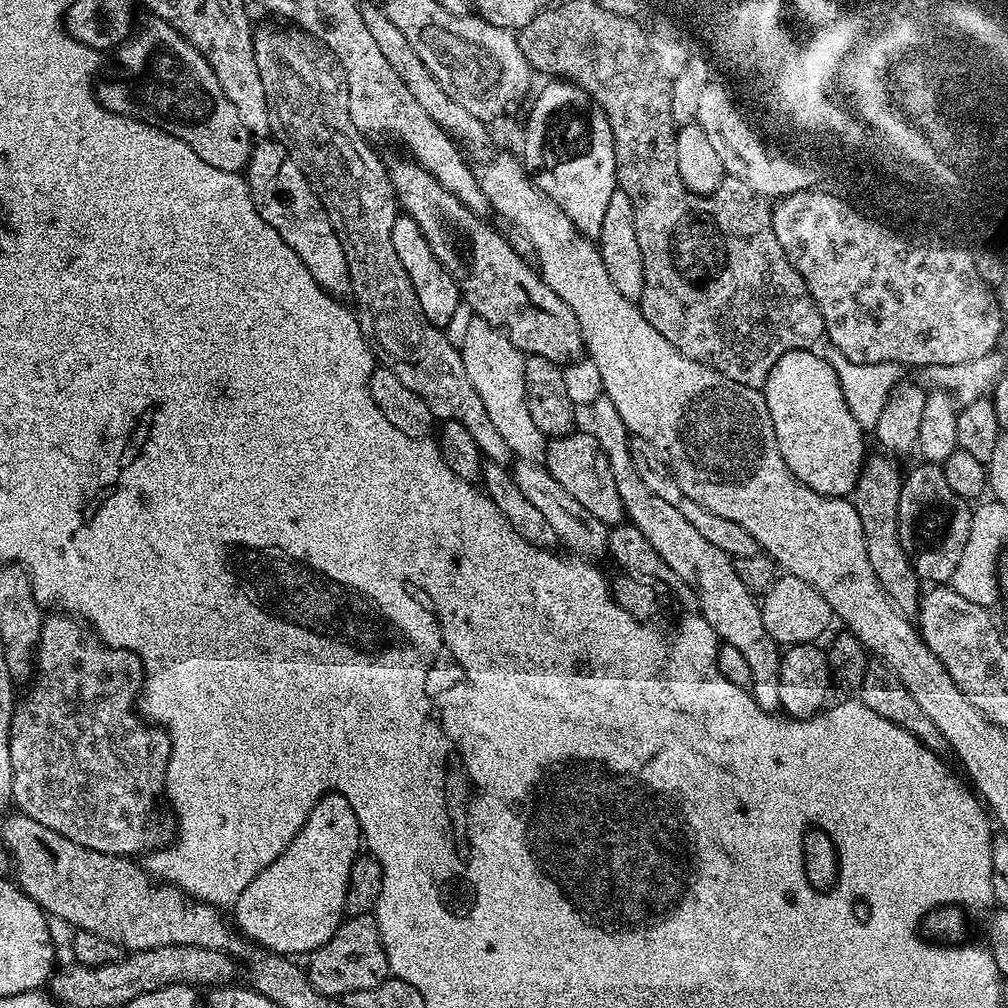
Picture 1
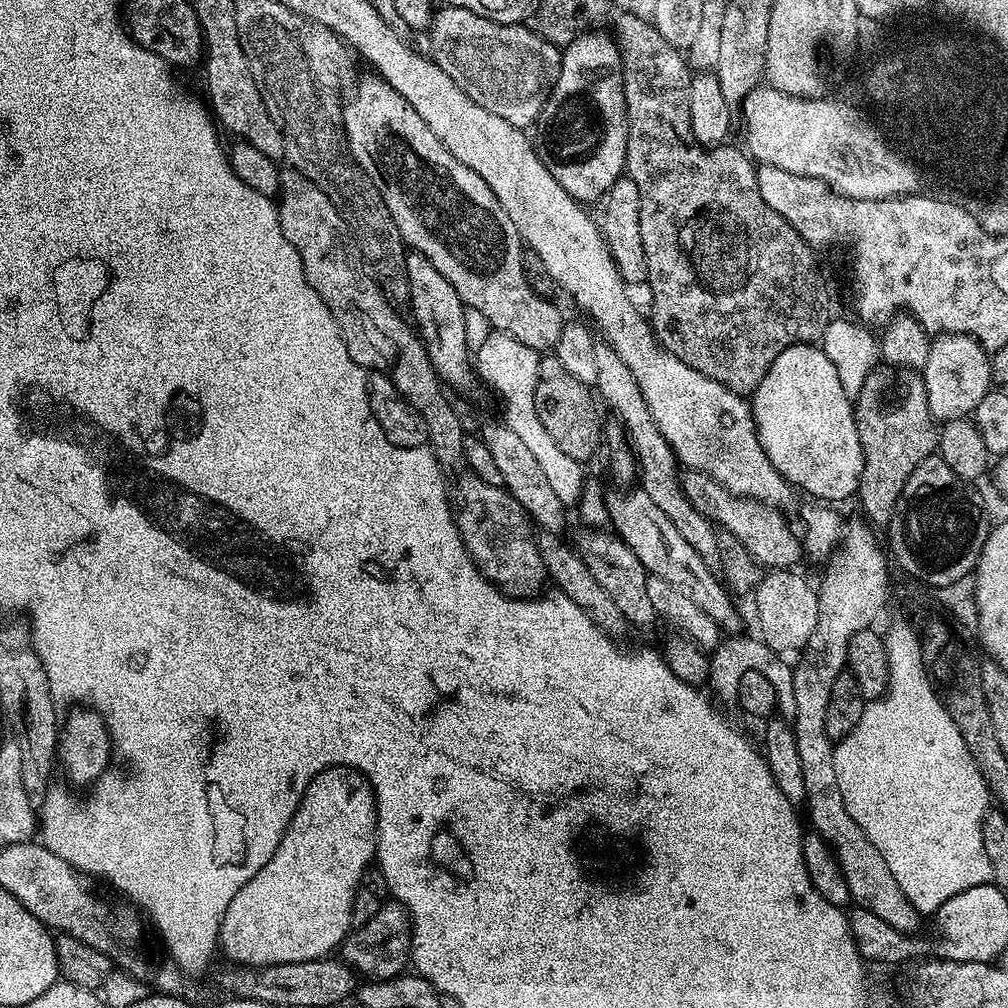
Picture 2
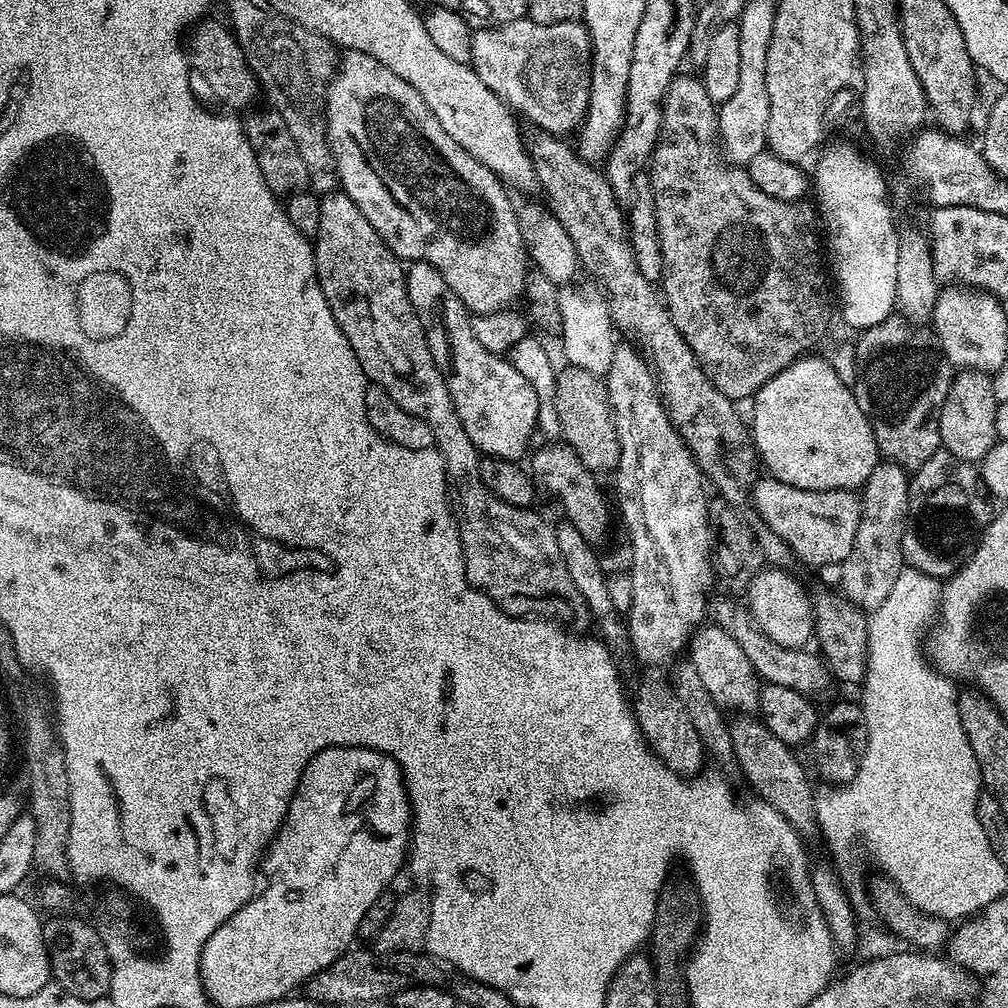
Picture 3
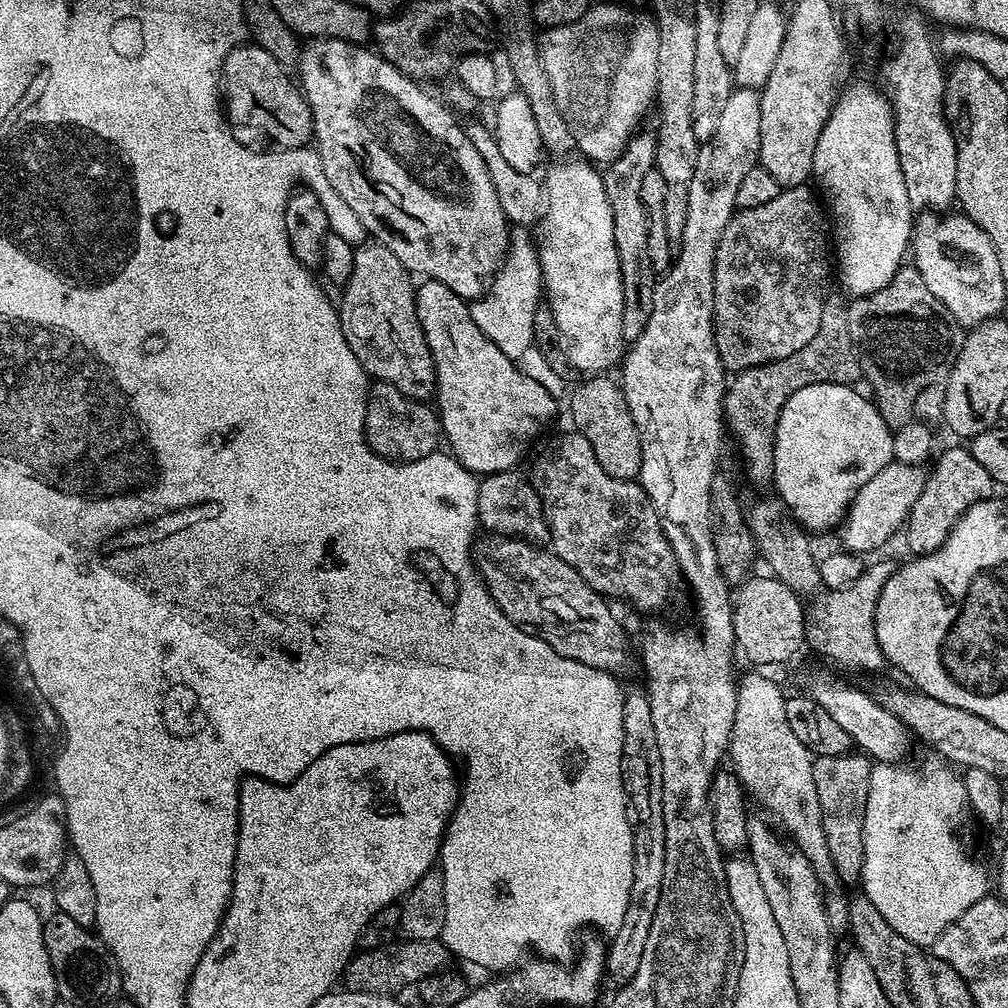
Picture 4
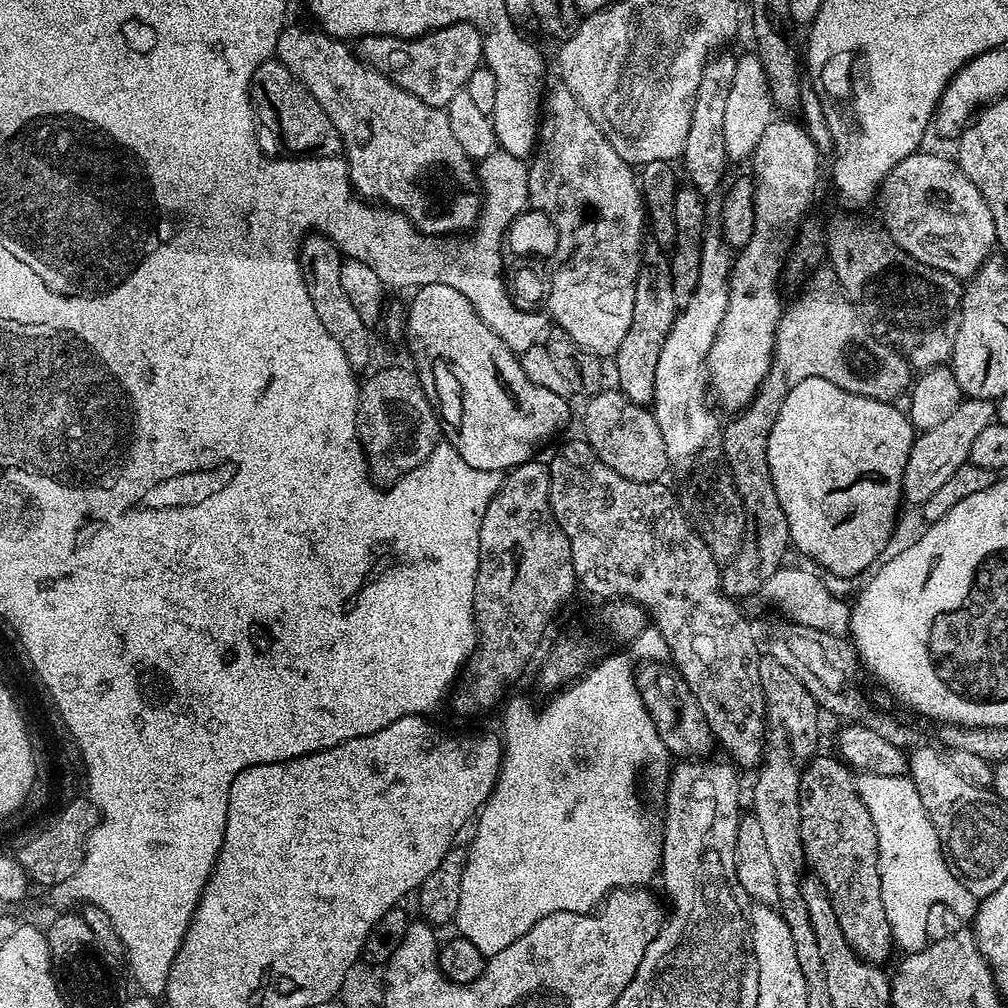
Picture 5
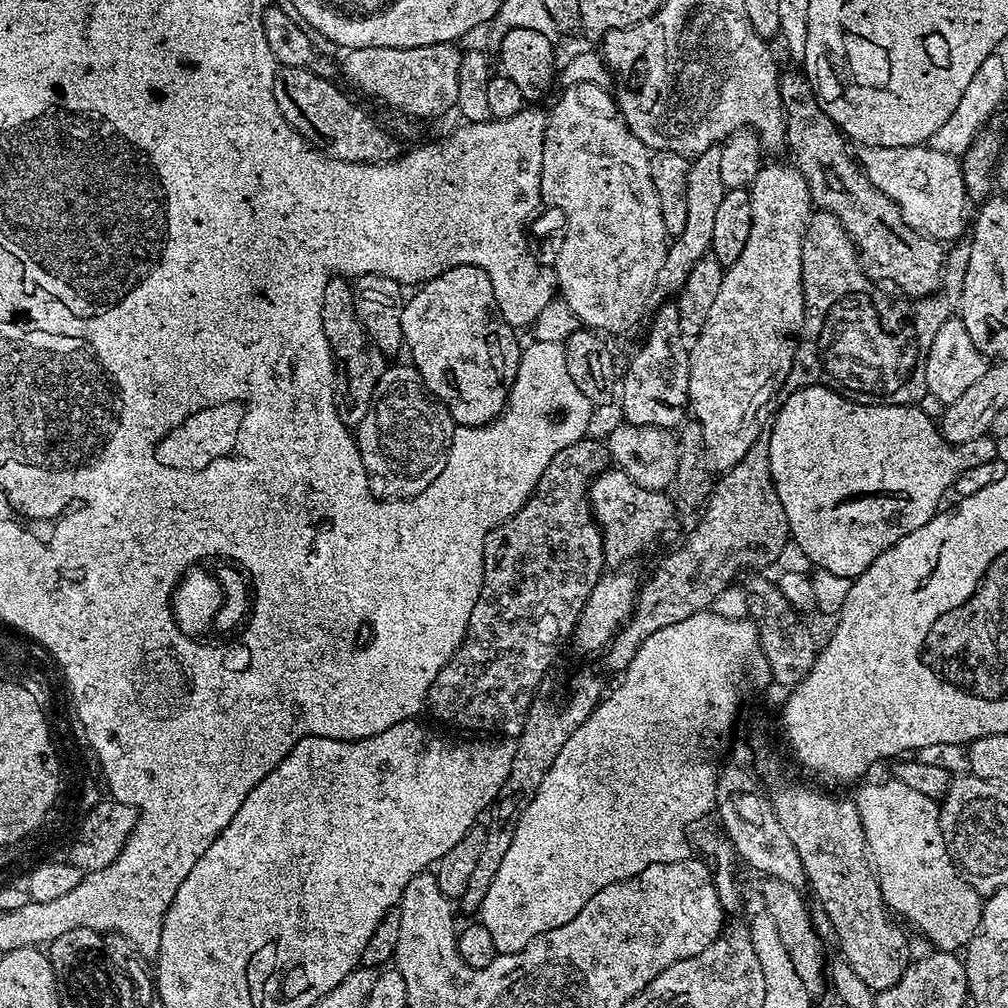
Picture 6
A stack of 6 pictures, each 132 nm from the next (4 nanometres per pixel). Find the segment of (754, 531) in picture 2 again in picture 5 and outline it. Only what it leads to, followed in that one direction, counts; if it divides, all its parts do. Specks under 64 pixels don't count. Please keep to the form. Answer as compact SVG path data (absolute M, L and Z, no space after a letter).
M961 399L960 405L934 430L926 430L919 433L913 439L910 458L906 462L904 471L903 499L912 506L922 506L934 494L934 490L939 490L958 466L969 463L968 455L974 446L974 438L986 430L986 426L994 423L996 415L995 403L991 400L969 400Z

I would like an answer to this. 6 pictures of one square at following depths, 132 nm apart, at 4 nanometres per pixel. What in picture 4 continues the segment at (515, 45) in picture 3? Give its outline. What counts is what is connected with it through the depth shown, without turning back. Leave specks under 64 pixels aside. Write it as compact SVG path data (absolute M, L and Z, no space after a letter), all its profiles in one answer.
M620 4L589 7L582 18L561 28L549 28L539 37L540 61L550 80L550 90L554 90L554 106L558 106L581 157L610 162L622 154L630 137L641 127L640 119L656 99L659 41L660 28L651 15L635 16Z

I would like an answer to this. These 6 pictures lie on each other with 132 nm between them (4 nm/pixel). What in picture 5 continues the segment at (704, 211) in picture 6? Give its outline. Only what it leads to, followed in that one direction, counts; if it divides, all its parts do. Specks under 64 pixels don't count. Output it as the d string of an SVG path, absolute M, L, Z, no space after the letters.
M728 50L713 55L702 70L702 82L698 82L682 165L684 164L684 172L688 175L687 183L698 189L701 194L715 190L716 183L720 180L720 171L723 170L724 164L726 165L722 118L725 117L726 98L729 97L734 81L736 59L737 57L728 53Z

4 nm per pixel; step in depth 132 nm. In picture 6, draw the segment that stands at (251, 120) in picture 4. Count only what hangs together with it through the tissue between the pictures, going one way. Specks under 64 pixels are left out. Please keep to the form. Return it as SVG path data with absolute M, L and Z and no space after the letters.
M281 67L277 71L274 98L288 125L316 151L323 152L331 160L341 160L347 164L395 161L401 155L399 142L386 129L379 128L358 105L351 104L330 81L314 73L309 68Z

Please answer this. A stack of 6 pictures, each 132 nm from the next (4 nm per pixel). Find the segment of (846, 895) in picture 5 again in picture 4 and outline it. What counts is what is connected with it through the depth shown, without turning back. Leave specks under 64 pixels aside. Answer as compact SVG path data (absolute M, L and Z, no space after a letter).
M856 750L840 756L816 756L812 765L814 790L818 790L818 802L822 806L822 826L826 830L826 846L830 846L832 865L845 885L857 883L864 865L864 811L873 765L869 757Z

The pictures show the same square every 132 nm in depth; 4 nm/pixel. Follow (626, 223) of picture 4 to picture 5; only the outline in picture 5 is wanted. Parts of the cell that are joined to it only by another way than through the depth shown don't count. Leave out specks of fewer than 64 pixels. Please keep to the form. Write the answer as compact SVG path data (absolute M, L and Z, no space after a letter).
M651 238L645 239L640 257L640 269L634 286L634 318L630 318L630 330L626 330L626 338L622 338L622 346L613 357L616 364L616 378L618 390L636 404L649 405L653 396L654 366L657 365L658 356L661 354L668 327L676 320L678 301L672 285L672 266L665 249L658 246L658 242Z

